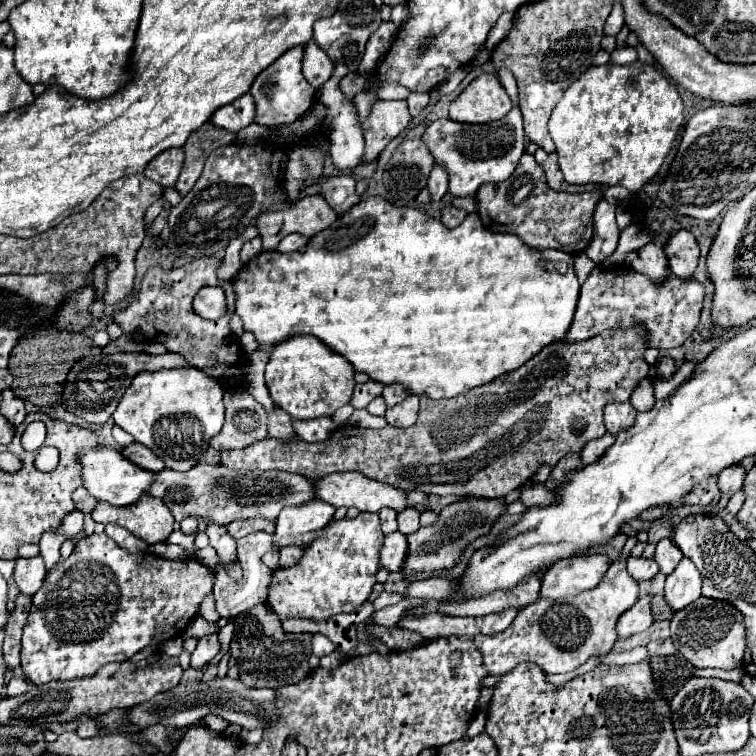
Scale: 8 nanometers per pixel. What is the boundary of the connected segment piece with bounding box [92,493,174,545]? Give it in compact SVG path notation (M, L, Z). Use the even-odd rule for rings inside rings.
M148 493L126 507L114 507L106 501L98 501L92 509L92 519L96 523L114 523L118 527L124 527L148 545L166 541L174 525L174 517L164 501Z

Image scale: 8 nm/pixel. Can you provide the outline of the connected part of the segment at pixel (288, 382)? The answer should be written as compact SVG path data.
M294 335L272 349L270 361L266 363L266 385L270 389L274 403L282 407L286 413L290 413L294 419L316 419L324 415L330 417L338 407L350 403L356 381L354 381L354 367L346 359L342 359L342 355L332 353L322 341L310 335Z

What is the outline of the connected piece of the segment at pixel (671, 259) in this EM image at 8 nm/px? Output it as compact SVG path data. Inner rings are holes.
M680 229L672 239L664 245L664 253L668 259L668 267L678 277L690 277L698 265L700 249L690 231Z

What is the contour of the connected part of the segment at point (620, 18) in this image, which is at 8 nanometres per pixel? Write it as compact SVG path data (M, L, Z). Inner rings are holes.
M614 1L614 7L612 7L612 13L608 15L606 23L604 23L604 33L606 35L616 35L624 25L624 9L622 9L622 3L620 1Z

